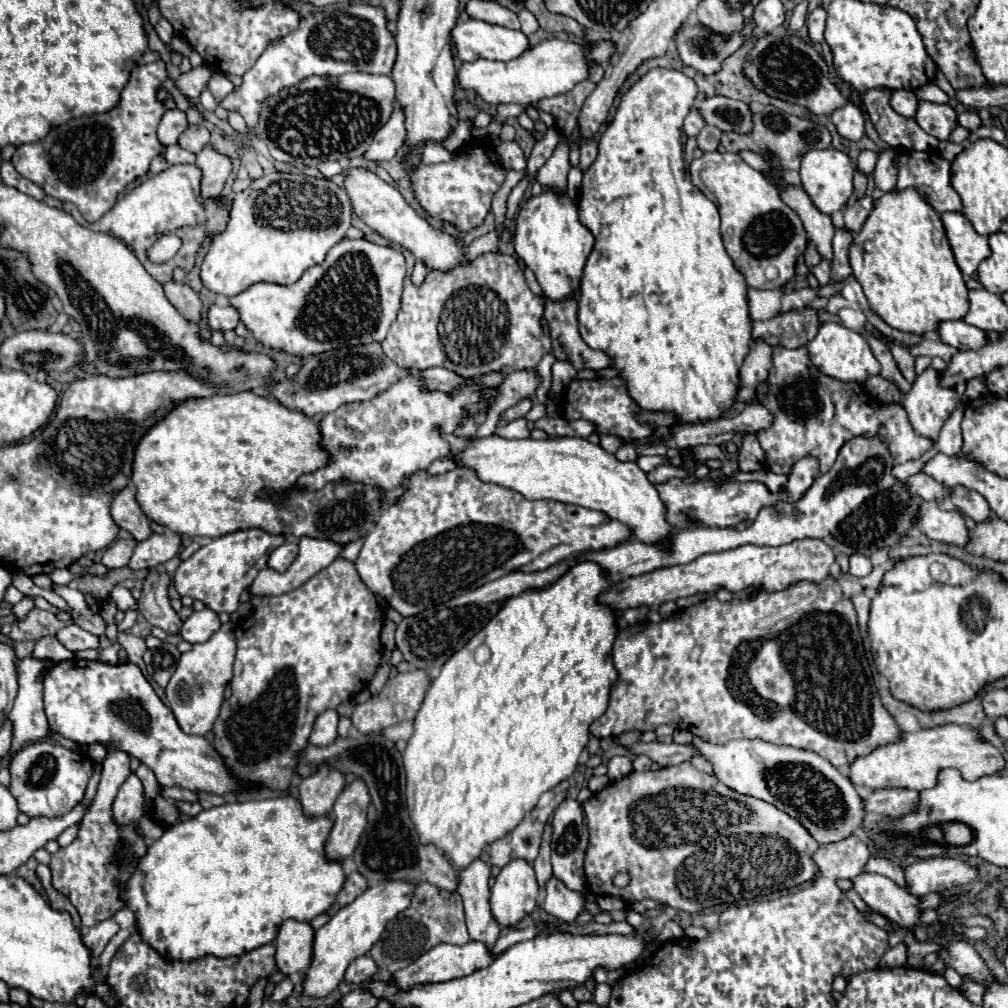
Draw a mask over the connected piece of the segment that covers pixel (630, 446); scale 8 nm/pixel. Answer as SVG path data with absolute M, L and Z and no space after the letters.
M624 443L624 445L614 453L614 457L616 457L618 461L636 461L636 447L634 447L634 443Z

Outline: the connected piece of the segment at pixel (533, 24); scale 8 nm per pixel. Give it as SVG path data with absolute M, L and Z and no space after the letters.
M522 9L520 13L518 13L518 17L520 17L520 23L522 23L522 33L524 35L532 35L532 33L536 33L538 31L538 21L536 21L536 17L528 11L528 9Z

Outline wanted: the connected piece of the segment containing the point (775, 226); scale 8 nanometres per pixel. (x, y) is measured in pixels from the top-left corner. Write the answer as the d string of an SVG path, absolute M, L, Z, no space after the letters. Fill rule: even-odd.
M720 151L704 153L700 159L694 159L690 163L690 175L692 175L692 183L718 205L720 219L722 219L720 235L722 235L724 247L726 247L730 259L734 261L734 267L744 275L748 287L754 287L754 289L784 287L786 281L790 281L794 277L796 257L806 251L808 239L806 239L806 231L804 231L800 217L796 215L796 211L792 211L780 199L778 189L772 183L768 183L760 171L756 171L748 163L744 163L738 153L720 153ZM768 267L774 267L778 271L776 279L766 277Z

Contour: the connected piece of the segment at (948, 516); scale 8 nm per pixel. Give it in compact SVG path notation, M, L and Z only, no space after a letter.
M922 501L914 521L916 529L926 533L934 541L954 543L964 547L968 543L968 525L958 511L944 511L936 503Z

